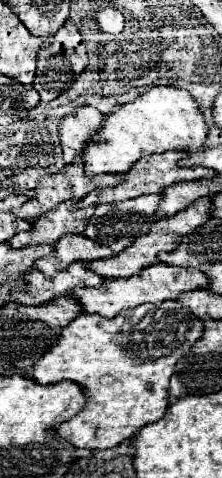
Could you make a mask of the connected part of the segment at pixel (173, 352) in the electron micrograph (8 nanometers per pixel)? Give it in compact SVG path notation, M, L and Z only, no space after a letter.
M176 299L162 301L160 305L138 305L134 309L126 309L118 313L114 319L106 319L102 315L78 315L66 331L62 331L58 343L50 347L46 355L34 365L32 379L46 383L58 383L64 379L76 381L84 385L86 393L90 395L86 407L82 413L78 413L74 419L62 423L58 427L58 435L62 435L66 441L74 443L76 447L88 447L88 449L110 449L122 443L124 439L132 439L136 431L140 431L144 425L158 421L166 409L168 409L168 385L170 377L174 373L176 363L190 351L190 347L202 337L204 323L196 319L182 303Z

